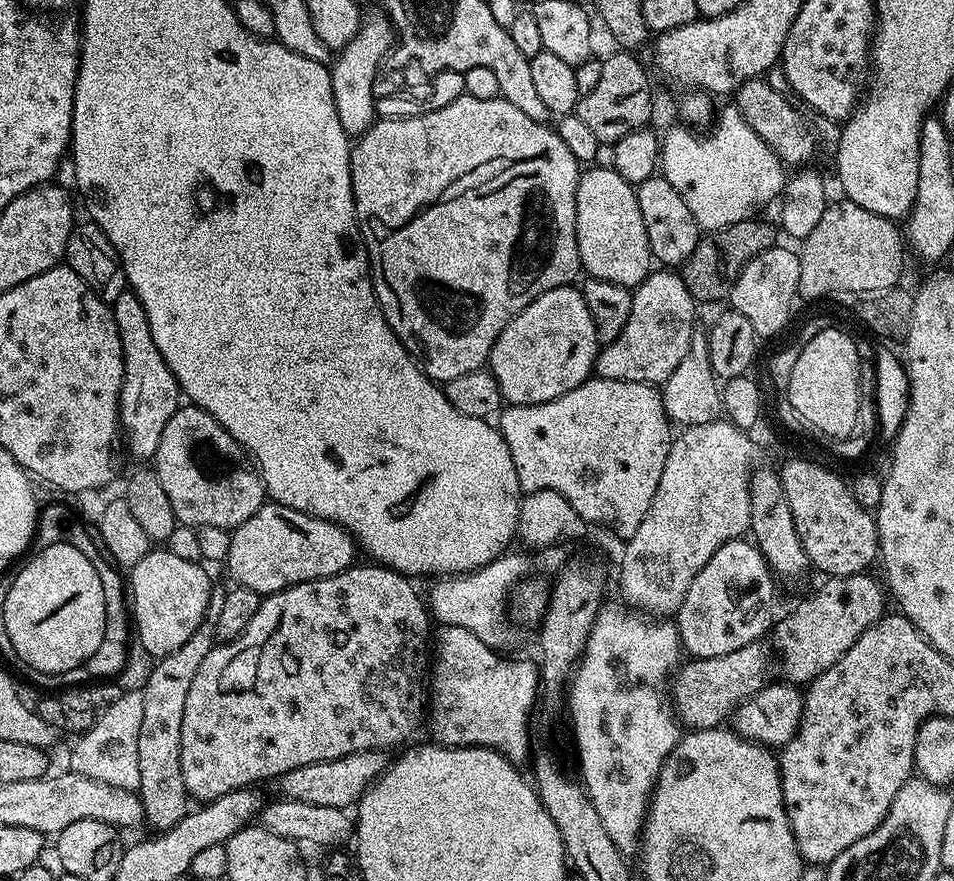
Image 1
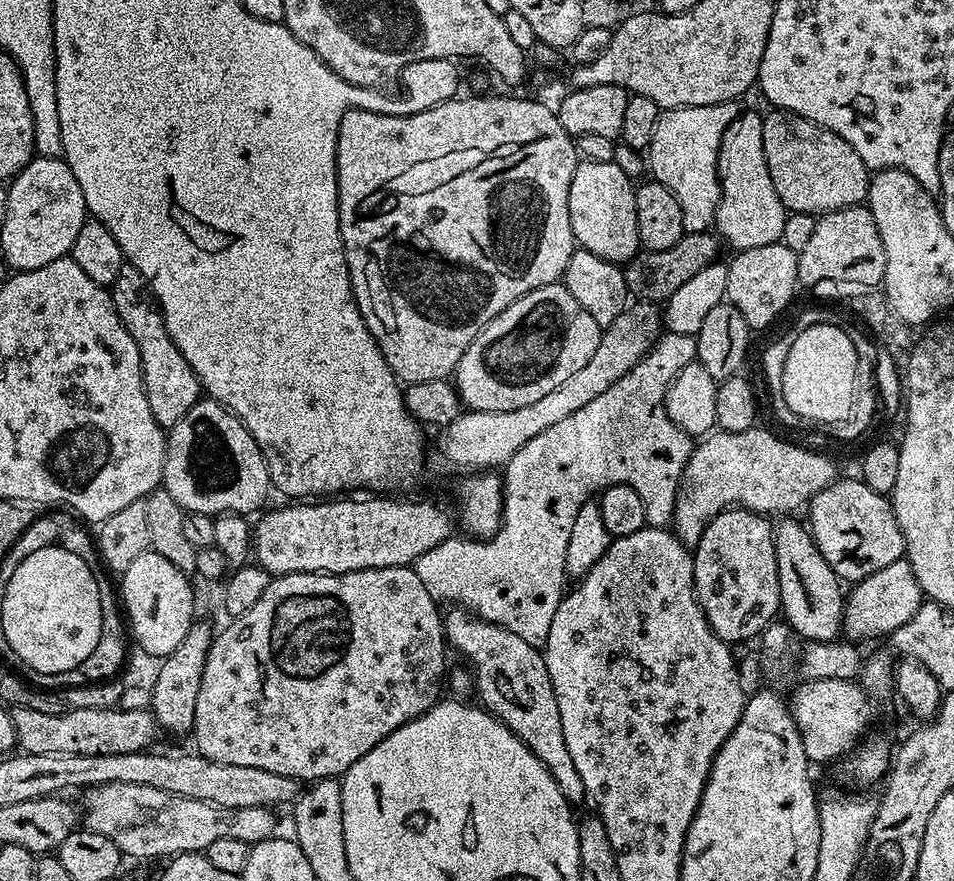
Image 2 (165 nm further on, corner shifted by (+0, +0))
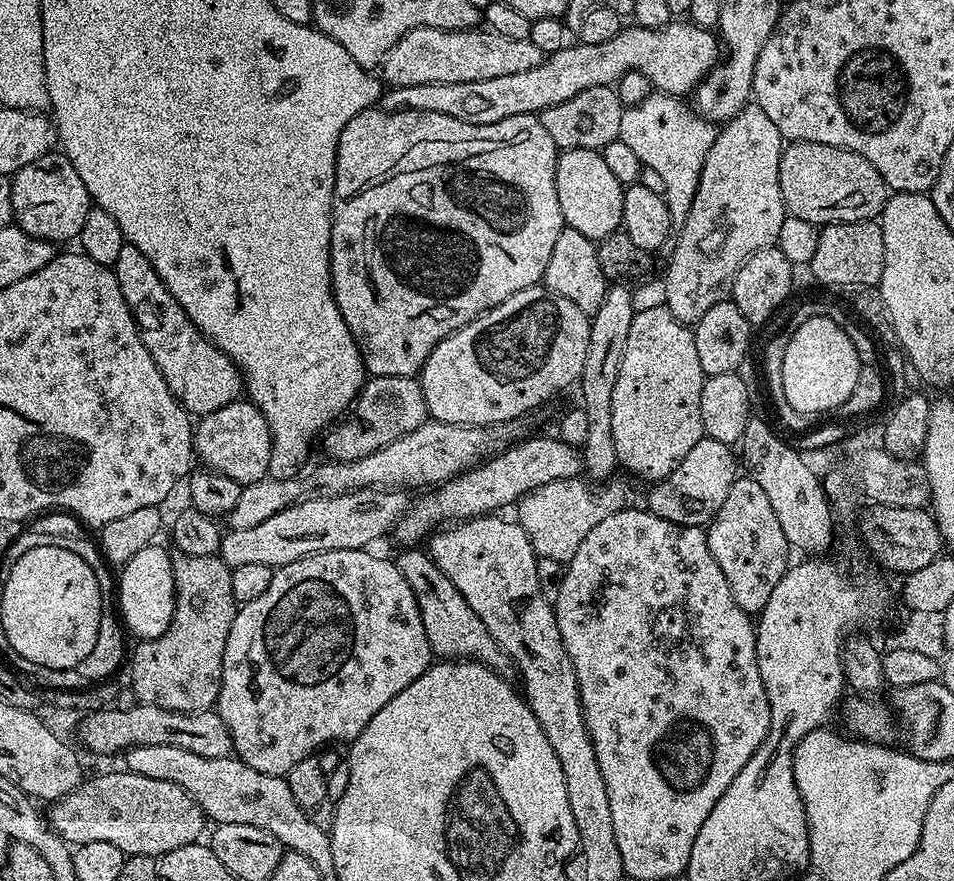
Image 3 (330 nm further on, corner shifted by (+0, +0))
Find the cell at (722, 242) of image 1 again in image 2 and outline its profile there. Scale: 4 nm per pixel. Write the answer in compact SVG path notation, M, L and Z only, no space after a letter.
M711 231L690 232L685 234L670 250L654 250L649 252L641 250L637 252L634 259L629 260L624 266L624 277L626 278L629 293L640 302L666 302L674 290L678 290L698 270L717 263L722 241L719 235Z

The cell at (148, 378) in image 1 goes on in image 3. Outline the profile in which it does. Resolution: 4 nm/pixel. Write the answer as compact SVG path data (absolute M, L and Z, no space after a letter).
M125 243L114 271L118 290L122 290L126 306L136 317L136 327L140 329L142 342L156 360L156 365L164 374L164 381L176 395L178 403L193 417L199 418L214 410L222 410L222 406L241 399L240 369L221 348L217 348L207 336L198 331L194 322L190 322L146 254L142 254L142 250L132 244Z

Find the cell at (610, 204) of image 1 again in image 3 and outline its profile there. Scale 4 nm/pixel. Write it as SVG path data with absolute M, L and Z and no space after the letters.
M566 148L556 157L556 177L554 186L558 190L558 206L562 206L562 218L567 227L586 234L586 238L601 242L623 225L622 202L625 185L614 178L614 173L606 166L603 155L594 148Z

